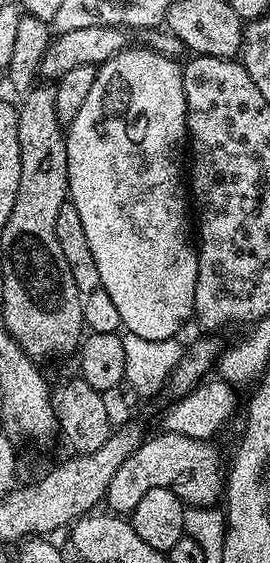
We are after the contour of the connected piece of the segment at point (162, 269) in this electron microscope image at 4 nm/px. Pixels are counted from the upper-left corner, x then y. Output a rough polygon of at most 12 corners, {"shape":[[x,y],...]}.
{"shape":[[127,48],[65,131],[68,198],[127,331],[193,315],[188,235],[118,234],[150,134],[188,134],[182,66]]}

